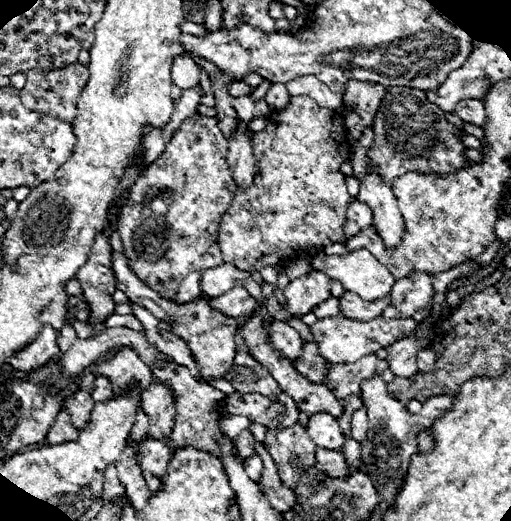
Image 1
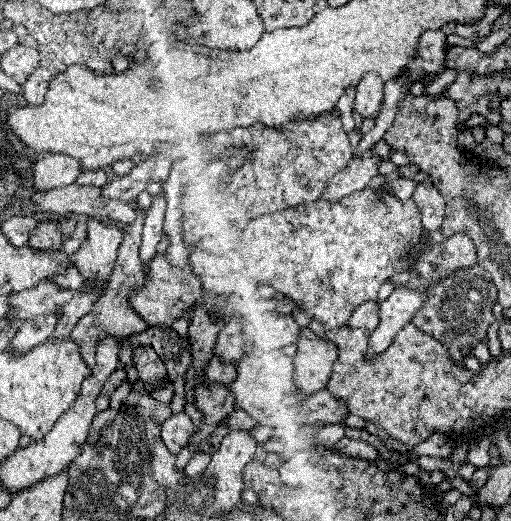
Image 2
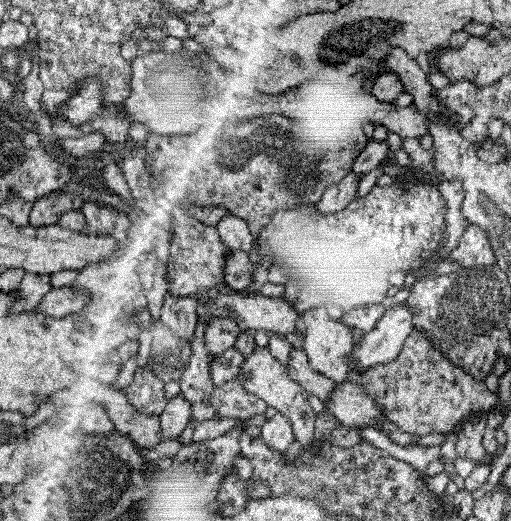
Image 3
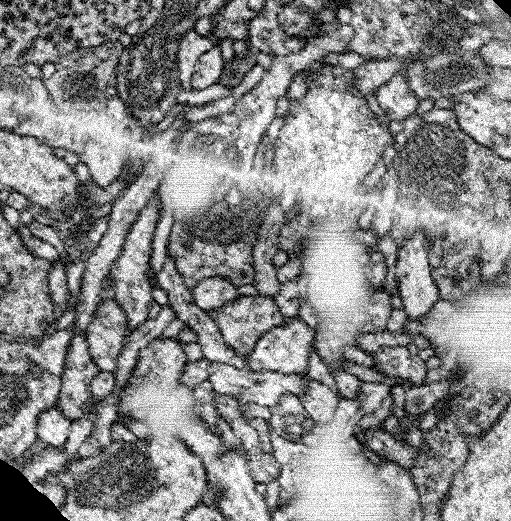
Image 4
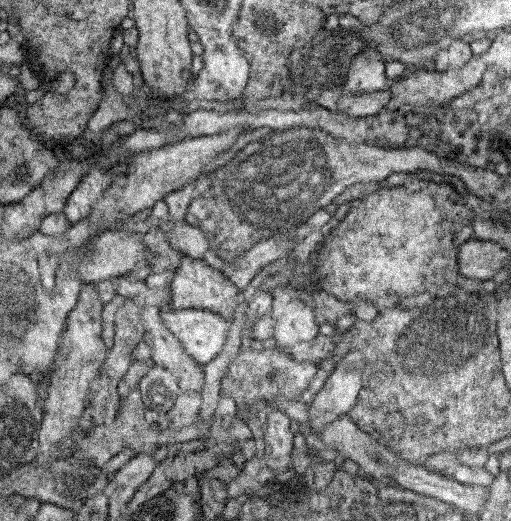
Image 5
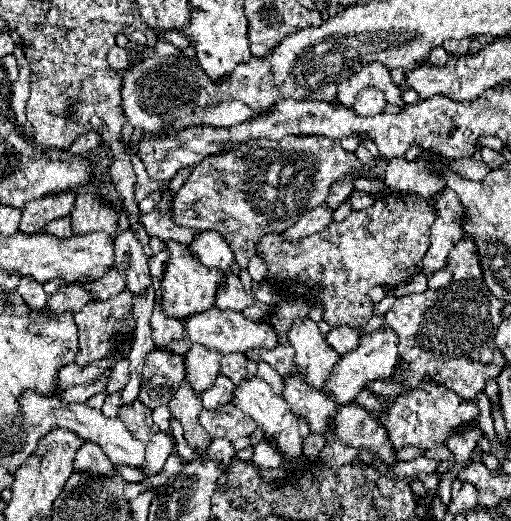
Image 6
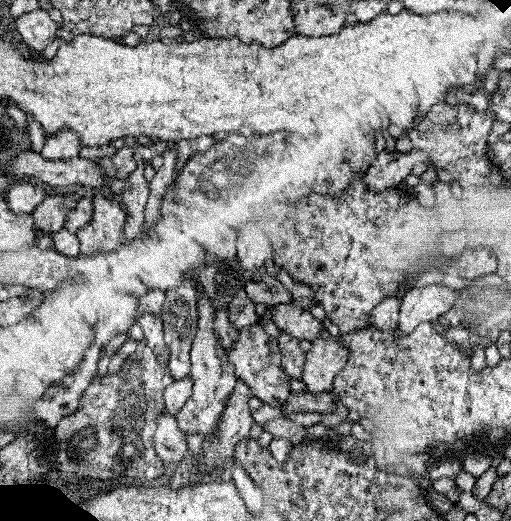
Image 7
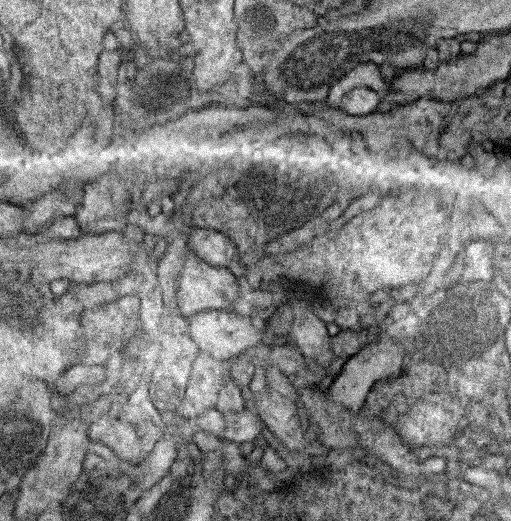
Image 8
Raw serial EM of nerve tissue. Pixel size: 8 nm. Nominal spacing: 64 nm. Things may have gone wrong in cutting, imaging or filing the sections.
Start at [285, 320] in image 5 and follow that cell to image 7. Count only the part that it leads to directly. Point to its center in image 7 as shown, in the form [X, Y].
[325, 361]

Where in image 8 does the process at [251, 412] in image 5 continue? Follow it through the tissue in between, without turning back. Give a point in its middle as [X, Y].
[258, 382]

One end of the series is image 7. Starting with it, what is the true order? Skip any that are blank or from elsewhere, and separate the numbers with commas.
7, 2, 1, 3, 6, 8, 4, 5

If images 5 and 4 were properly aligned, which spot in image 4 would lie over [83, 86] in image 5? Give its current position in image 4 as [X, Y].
[19, 269]

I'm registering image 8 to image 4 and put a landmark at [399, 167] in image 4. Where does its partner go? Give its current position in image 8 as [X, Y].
[435, 309]

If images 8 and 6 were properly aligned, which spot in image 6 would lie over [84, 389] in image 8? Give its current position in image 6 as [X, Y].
[76, 389]

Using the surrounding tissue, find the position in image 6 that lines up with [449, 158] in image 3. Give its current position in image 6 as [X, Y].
[432, 171]

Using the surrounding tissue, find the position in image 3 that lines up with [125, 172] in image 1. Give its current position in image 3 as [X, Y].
[273, 95]

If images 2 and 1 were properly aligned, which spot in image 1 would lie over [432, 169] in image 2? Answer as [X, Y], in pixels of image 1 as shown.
[282, 65]

